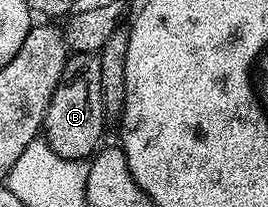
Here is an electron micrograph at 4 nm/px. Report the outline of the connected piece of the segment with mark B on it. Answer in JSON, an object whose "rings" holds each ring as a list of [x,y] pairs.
{"rings":[[[73,53],[65,62],[64,76],[68,79],[62,80],[46,109],[43,140],[49,144],[51,151],[55,151],[55,155],[63,155],[63,159],[85,161],[92,158],[102,144],[101,136],[107,124],[98,54]]]}

